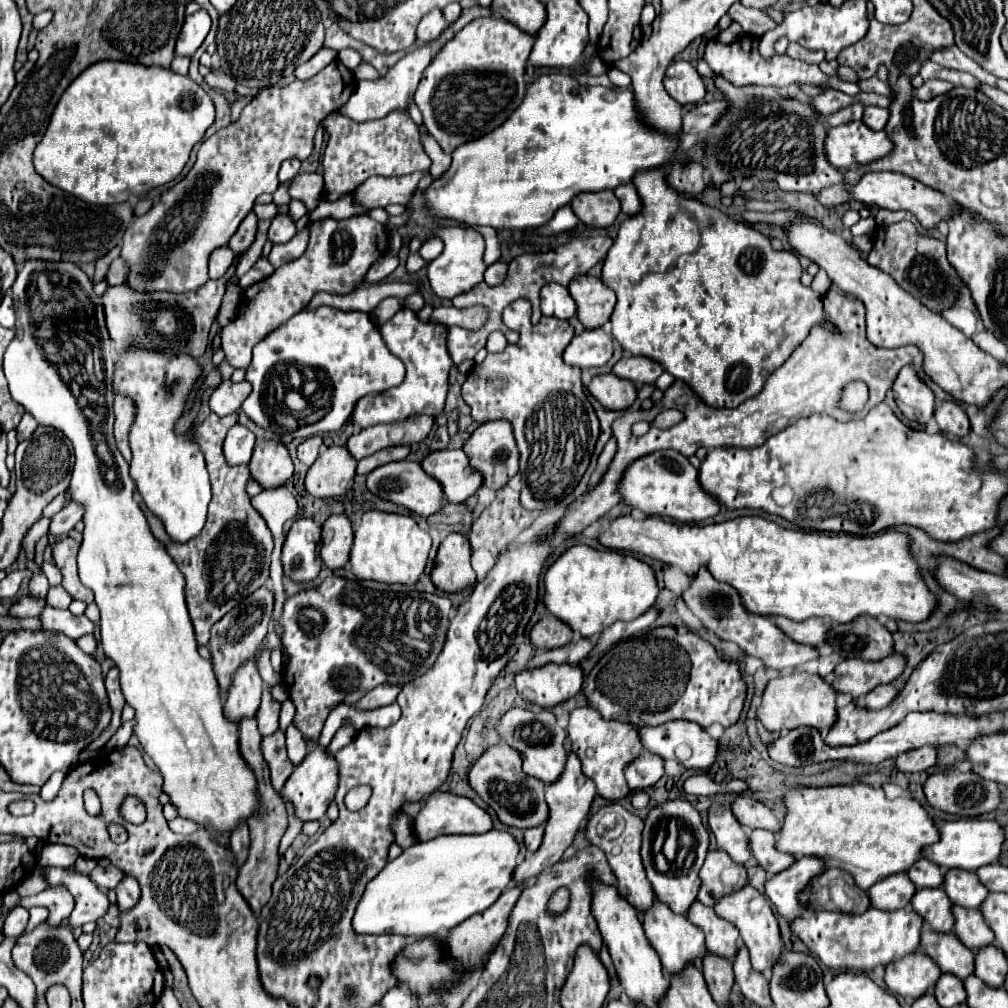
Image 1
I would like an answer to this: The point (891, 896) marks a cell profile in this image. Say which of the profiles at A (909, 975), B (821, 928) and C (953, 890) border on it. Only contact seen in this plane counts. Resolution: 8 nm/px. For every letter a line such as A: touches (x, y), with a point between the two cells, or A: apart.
A: apart
B: touches (889, 910)
C: apart

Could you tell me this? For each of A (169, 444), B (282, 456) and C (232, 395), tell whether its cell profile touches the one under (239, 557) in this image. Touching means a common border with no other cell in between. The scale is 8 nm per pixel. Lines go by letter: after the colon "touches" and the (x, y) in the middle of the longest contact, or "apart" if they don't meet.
A: touches (208, 503)
B: touches (249, 471)
C: touches (224, 415)

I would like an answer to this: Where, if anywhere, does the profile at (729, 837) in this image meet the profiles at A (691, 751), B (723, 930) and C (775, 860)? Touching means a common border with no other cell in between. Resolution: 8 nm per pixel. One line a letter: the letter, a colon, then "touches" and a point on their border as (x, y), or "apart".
A: apart
B: apart
C: touches (749, 846)

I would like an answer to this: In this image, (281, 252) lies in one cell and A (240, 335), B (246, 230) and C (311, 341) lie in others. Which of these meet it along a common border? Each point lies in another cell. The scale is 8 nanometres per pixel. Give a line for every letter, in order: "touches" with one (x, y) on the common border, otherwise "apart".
A: touches (302, 253)
B: apart
C: apart

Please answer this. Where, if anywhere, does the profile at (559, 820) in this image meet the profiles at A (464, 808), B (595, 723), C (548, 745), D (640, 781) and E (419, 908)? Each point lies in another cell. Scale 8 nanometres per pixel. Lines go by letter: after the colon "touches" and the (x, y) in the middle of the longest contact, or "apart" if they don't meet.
A: apart
B: touches (582, 770)
C: touches (562, 771)
D: apart
E: touches (514, 871)

